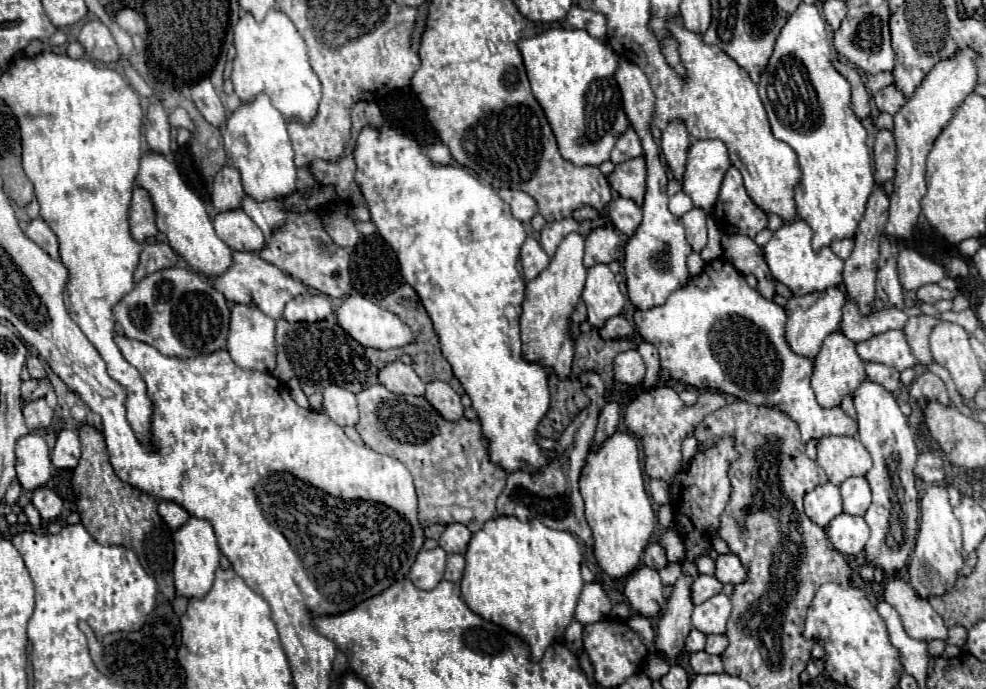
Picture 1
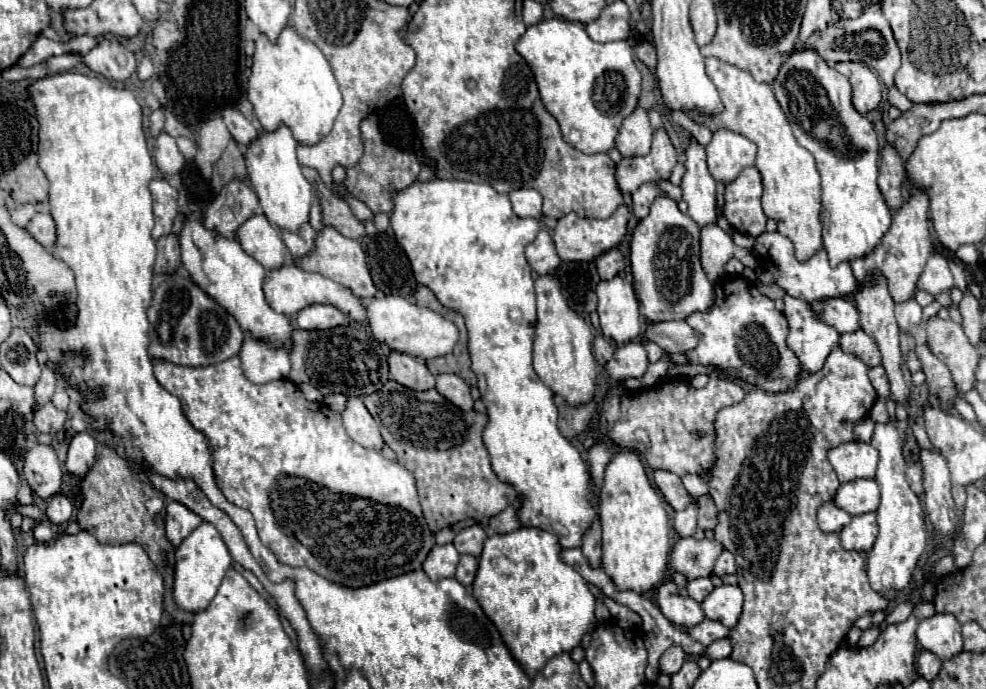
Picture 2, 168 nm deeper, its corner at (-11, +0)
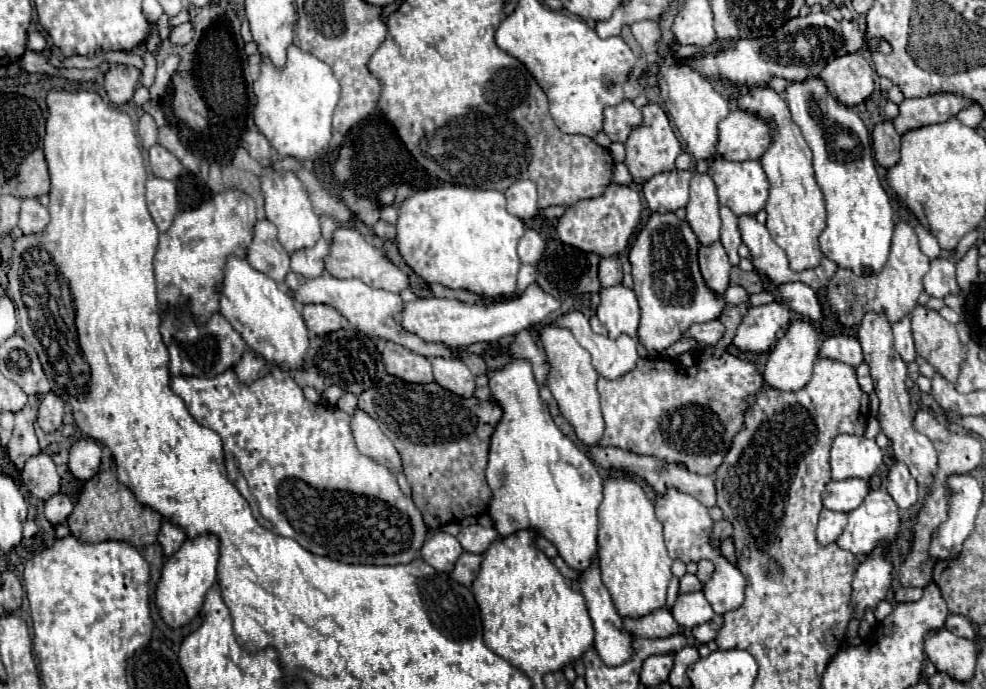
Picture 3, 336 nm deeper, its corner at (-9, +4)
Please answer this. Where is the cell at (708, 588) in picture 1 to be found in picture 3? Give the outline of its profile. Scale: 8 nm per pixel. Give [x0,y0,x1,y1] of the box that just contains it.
[679,574,703,592]

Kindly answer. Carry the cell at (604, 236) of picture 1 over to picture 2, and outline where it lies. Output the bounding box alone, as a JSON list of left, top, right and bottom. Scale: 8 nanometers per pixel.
[595,248,625,280]

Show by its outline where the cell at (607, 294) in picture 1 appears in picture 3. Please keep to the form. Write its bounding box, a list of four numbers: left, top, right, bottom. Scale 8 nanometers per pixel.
[597,284,639,340]

